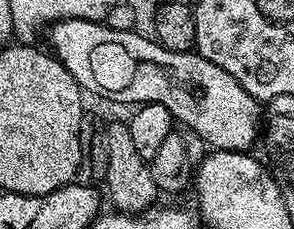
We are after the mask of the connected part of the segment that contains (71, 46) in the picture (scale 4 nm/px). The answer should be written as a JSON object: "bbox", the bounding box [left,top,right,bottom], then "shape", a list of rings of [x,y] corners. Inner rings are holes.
{"bbox":[48,18,262,152],"shape":[[[71,18],[65,22],[57,22],[51,27],[48,42],[52,47],[50,47],[51,53],[54,55],[62,65],[66,68],[66,72],[70,72],[70,76],[74,76],[74,80],[78,83],[81,91],[87,92],[89,95],[101,94],[104,98],[117,98],[120,102],[136,102],[135,104],[143,104],[146,102],[161,102],[164,107],[172,113],[173,119],[177,123],[180,122],[184,126],[189,126],[198,137],[204,142],[209,142],[212,148],[216,150],[230,150],[233,152],[248,152],[252,146],[252,141],[256,138],[256,129],[258,131],[261,129],[262,120],[260,122],[260,110],[262,114],[262,106],[257,98],[250,96],[250,92],[246,92],[246,88],[242,88],[242,84],[238,84],[238,80],[234,80],[234,76],[230,76],[230,72],[226,72],[222,68],[218,68],[218,64],[214,64],[210,60],[206,60],[195,52],[189,52],[183,54],[182,52],[170,52],[165,50],[159,42],[153,40],[151,37],[143,38],[140,32],[136,30],[127,30],[126,32],[118,32],[114,28],[110,28],[103,21],[98,22],[87,22],[86,20],[78,20],[77,18]]]}

